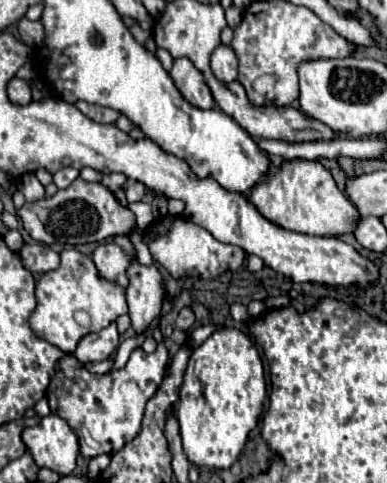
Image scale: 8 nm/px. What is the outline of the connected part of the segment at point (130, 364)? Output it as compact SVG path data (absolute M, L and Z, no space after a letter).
M159 343L151 355L137 347L123 369L105 375L89 373L73 355L59 361L55 377L51 377L47 399L51 411L63 417L79 435L81 455L113 454L139 435L145 405L157 391L167 361L169 353L163 343Z

